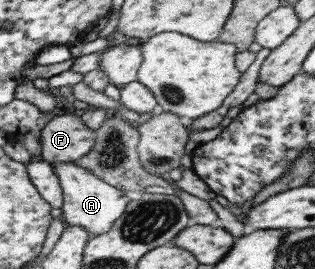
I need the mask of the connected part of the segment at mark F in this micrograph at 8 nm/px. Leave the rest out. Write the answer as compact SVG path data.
M70 113L54 116L40 129L42 161L72 163L92 149L94 139L94 130L88 130L78 116Z

